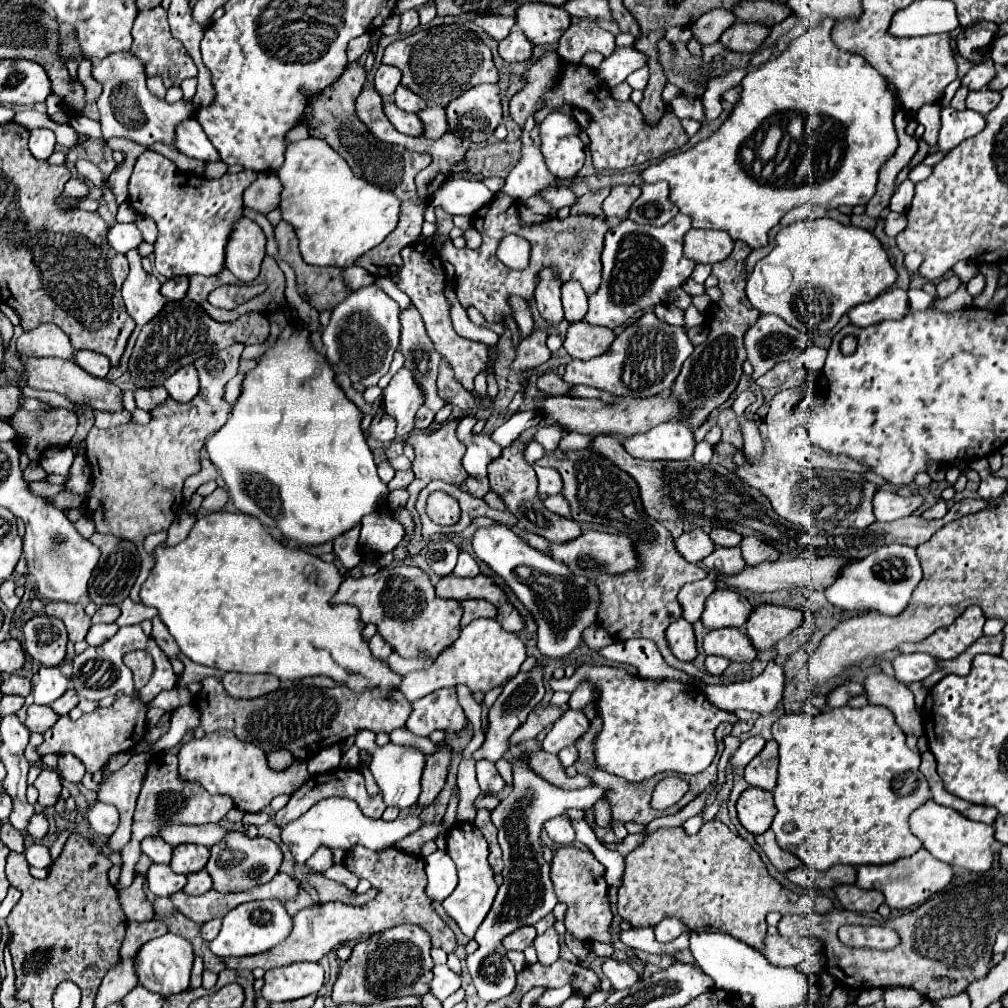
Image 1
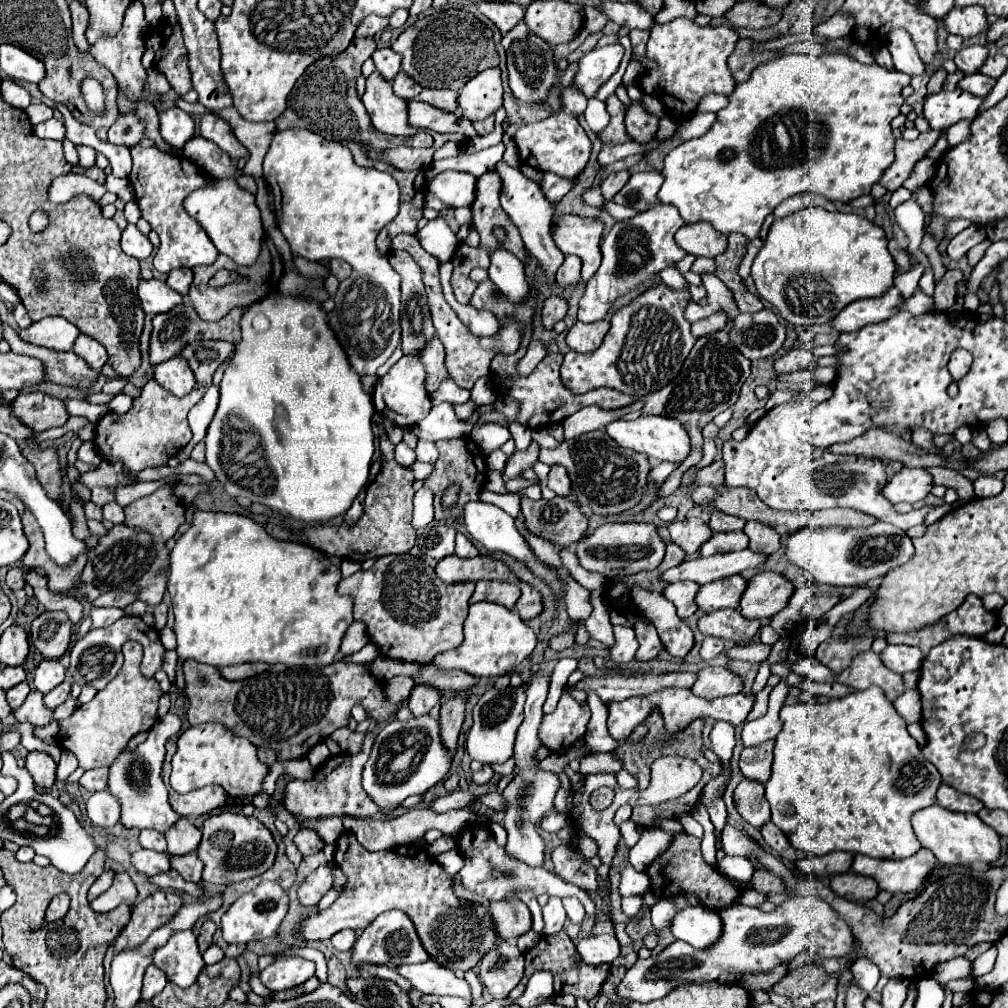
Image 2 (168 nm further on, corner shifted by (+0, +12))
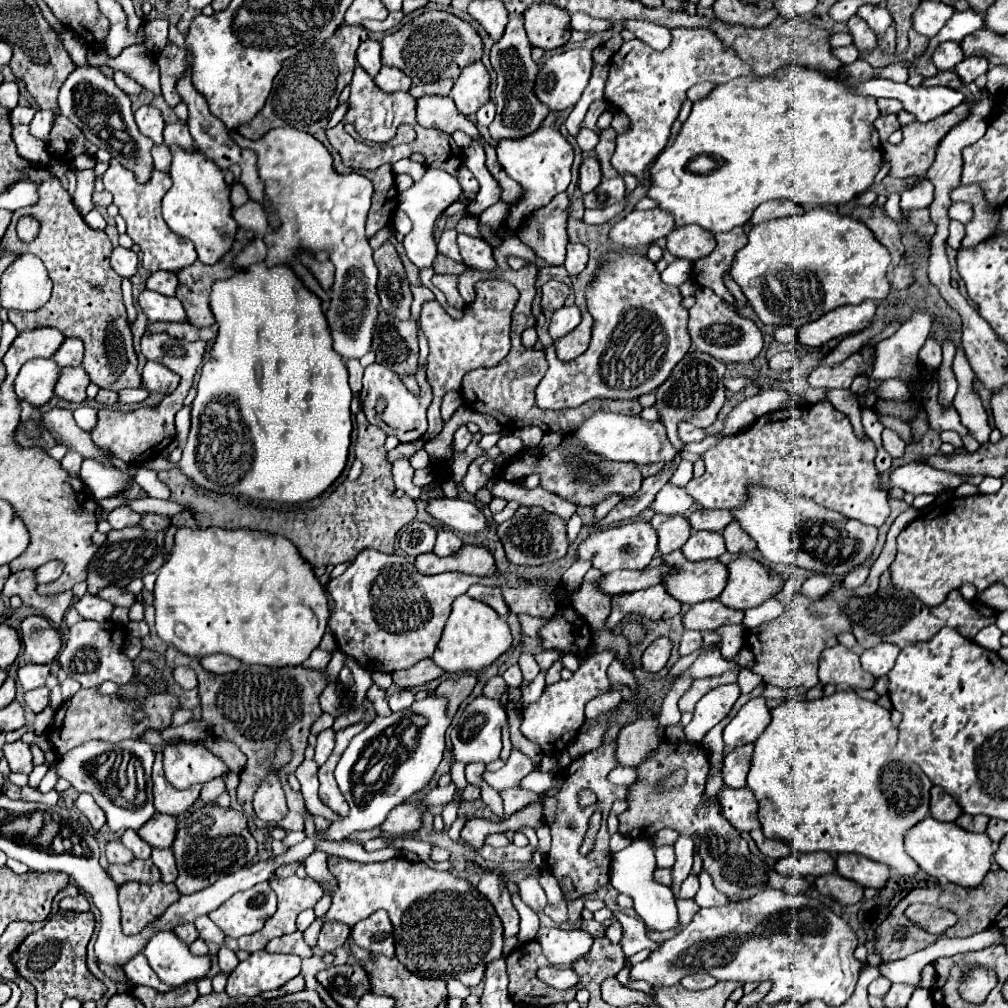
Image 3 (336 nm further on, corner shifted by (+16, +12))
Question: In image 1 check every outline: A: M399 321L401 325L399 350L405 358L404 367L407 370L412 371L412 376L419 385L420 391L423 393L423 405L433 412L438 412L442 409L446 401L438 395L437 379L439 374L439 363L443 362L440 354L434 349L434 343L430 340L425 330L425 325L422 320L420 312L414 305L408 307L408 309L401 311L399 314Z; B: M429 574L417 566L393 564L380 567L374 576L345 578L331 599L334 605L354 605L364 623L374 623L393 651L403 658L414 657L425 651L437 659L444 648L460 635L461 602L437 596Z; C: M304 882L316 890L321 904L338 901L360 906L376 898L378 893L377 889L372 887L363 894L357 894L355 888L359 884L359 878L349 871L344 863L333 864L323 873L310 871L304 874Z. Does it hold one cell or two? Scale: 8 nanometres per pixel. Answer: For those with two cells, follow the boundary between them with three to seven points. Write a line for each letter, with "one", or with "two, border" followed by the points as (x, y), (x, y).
A: one
B: one
C: two, border (322, 873), (338, 882), (354, 890)

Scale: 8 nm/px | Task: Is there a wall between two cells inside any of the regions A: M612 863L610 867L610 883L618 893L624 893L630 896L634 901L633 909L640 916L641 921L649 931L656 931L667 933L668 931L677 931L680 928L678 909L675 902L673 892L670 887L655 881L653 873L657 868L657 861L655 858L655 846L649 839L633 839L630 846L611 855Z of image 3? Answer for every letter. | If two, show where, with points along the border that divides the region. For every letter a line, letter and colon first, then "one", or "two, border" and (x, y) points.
A: one

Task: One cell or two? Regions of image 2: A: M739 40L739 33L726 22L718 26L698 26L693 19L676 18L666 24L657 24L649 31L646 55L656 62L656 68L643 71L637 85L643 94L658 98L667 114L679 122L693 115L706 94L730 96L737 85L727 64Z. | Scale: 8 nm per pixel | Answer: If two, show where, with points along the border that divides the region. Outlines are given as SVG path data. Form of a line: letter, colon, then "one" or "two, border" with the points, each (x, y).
A: one

